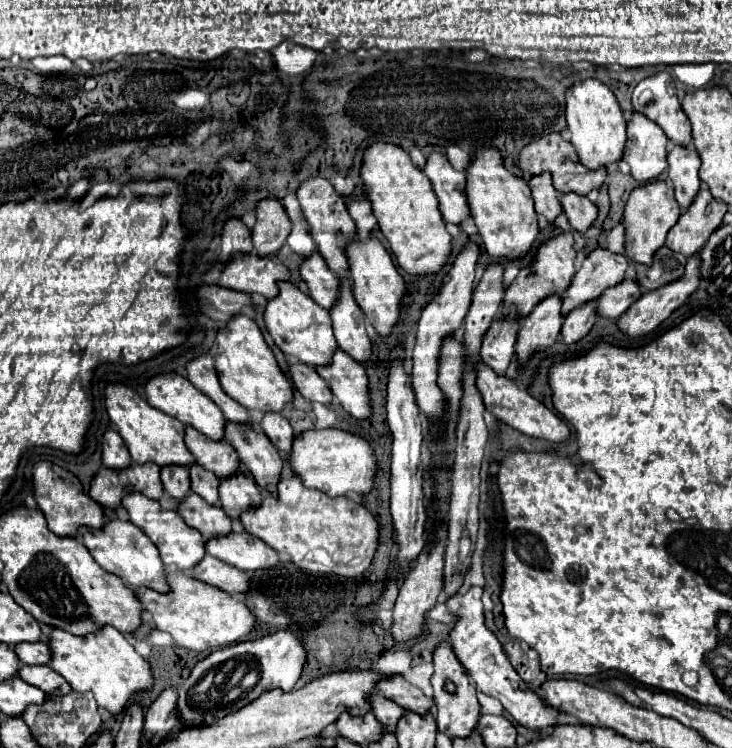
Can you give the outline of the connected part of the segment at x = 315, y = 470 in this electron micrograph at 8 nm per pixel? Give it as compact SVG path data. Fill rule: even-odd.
M341 429L303 431L299 437L293 439L293 447L287 461L295 475L301 477L301 483L305 487L319 489L329 497L339 497L345 493L369 493L377 471L377 459L369 443L359 435Z

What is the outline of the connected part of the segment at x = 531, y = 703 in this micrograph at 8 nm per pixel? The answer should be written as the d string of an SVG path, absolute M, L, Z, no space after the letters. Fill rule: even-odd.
M471 585L465 593L455 593L451 595L445 605L447 609L455 615L455 625L449 631L449 641L451 647L457 655L457 659L461 661L461 665L467 669L471 681L475 683L475 687L489 695L495 697L503 703L505 711L509 711L513 715L513 719L529 729L543 729L549 725L557 723L557 711L547 707L529 687L527 683L517 675L517 671L511 667L507 655L503 653L501 643L497 641L497 637L485 627L485 619L483 619L483 603L481 603L481 595L483 589Z

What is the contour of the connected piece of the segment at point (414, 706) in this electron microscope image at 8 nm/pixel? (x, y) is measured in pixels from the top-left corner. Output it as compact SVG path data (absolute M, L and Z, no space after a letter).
M385 675L385 679L381 677L377 681L377 691L383 697L401 705L403 709L417 711L421 715L423 715L423 711L429 711L433 707L433 699L425 697L415 685L407 683L403 679L403 675Z

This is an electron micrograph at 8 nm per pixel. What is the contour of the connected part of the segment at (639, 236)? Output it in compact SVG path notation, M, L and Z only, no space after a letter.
M651 181L633 189L623 215L627 235L627 257L631 257L637 263L649 265L653 253L665 243L665 237L669 229L677 223L679 215L681 215L679 203L675 201L673 189L665 181Z

